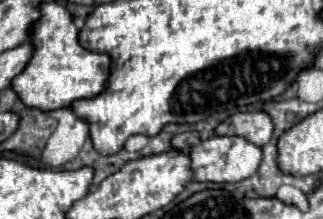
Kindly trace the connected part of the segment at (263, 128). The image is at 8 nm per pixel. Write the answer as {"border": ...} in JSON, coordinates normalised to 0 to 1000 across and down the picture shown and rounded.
{"border":[[[824,507],[724,516],[669,580],[669,616],[743,616],[793,662],[824,662],[848,607],[842,534]]]}

